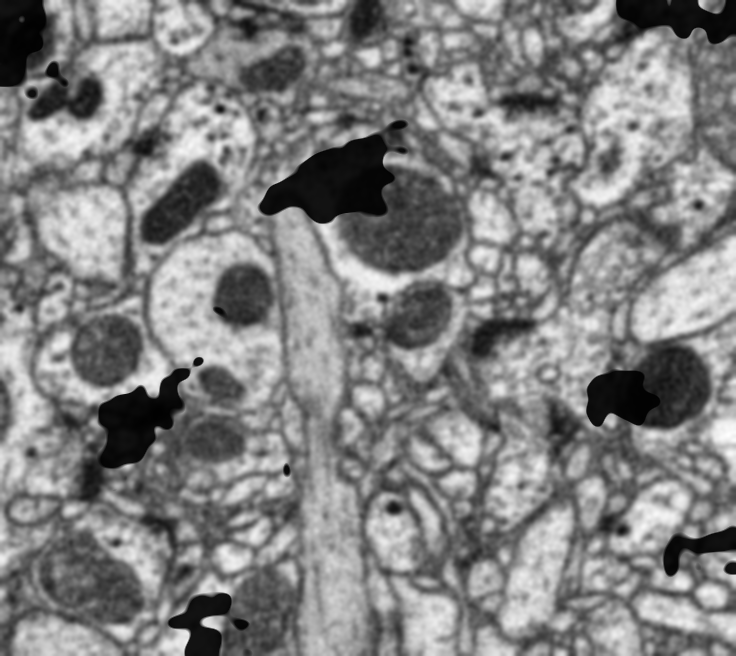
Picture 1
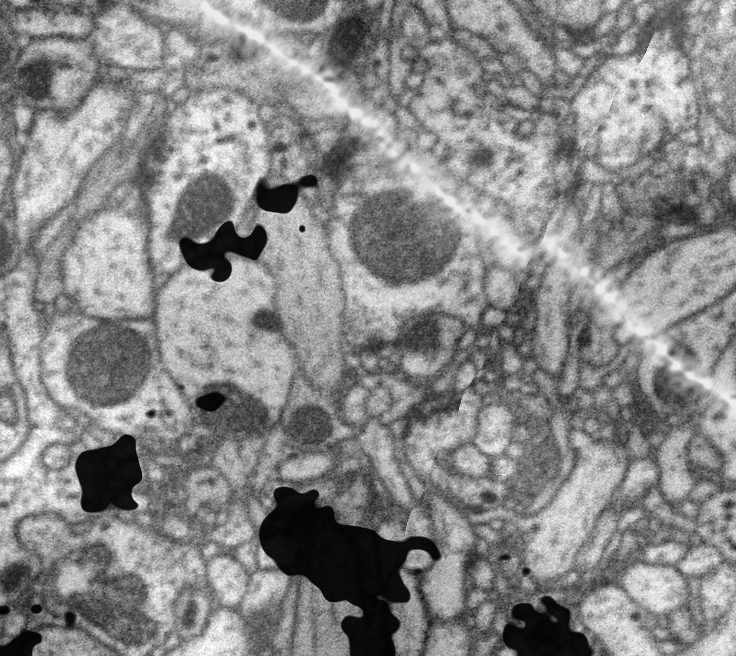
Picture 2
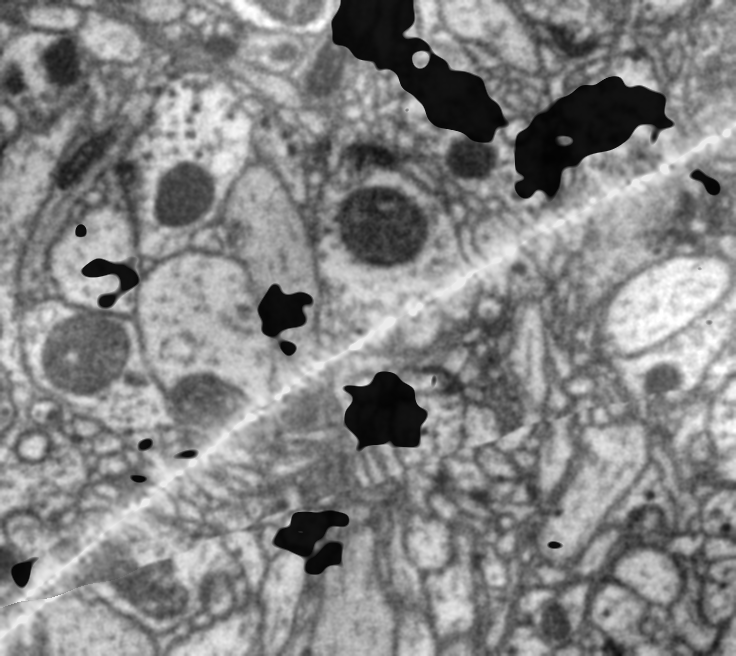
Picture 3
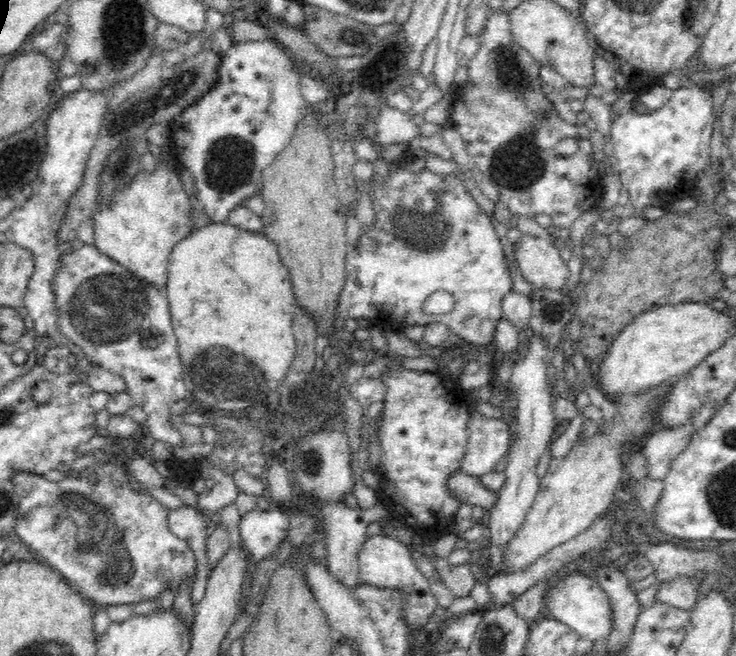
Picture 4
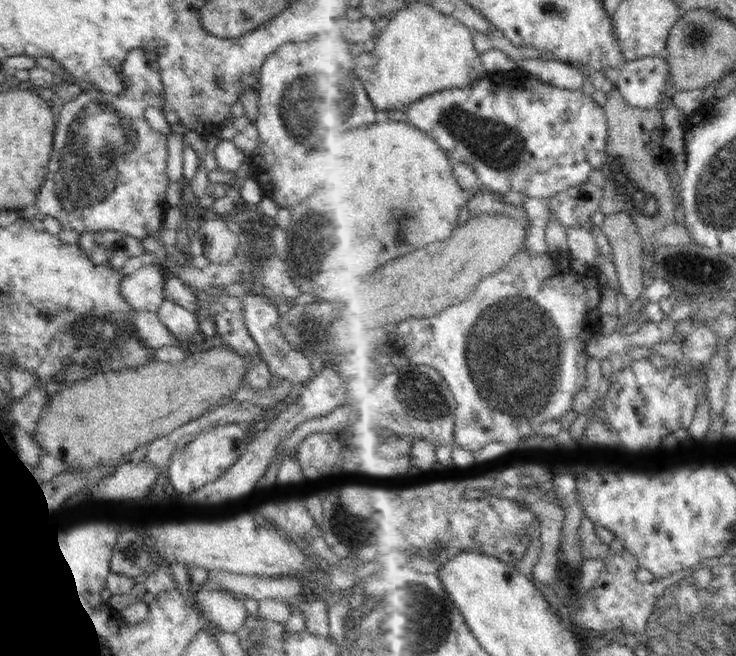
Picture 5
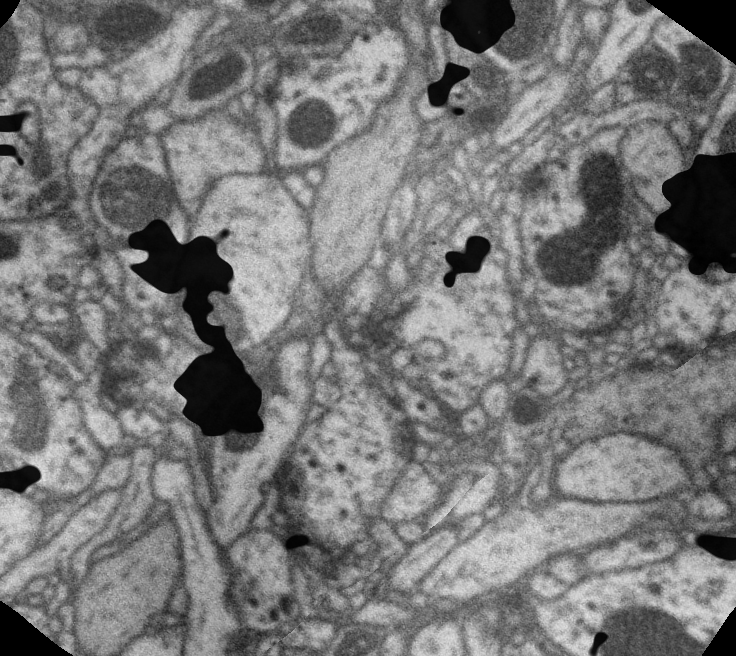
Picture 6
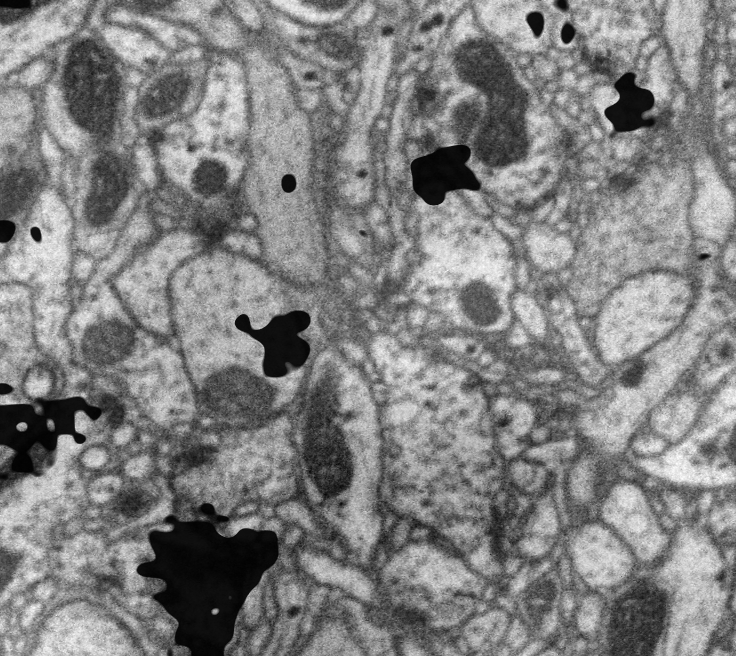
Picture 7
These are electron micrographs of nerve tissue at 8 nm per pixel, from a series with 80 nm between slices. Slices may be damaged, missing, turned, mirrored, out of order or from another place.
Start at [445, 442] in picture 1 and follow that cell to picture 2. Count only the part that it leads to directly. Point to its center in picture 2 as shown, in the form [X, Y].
[495, 422]

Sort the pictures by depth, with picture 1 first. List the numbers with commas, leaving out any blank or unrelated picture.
1, 5, 2, 3, 4, 6, 7

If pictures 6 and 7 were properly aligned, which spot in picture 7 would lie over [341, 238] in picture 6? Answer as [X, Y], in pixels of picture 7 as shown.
[299, 256]

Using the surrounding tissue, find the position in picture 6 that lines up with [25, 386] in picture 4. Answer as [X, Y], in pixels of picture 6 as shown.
[24, 229]

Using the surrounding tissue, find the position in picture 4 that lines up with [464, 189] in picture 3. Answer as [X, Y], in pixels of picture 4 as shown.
[505, 199]

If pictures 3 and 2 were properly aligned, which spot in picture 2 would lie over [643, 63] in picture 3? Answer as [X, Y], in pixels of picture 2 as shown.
[664, 38]

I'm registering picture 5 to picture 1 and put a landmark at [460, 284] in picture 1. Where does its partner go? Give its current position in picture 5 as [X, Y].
[465, 430]

